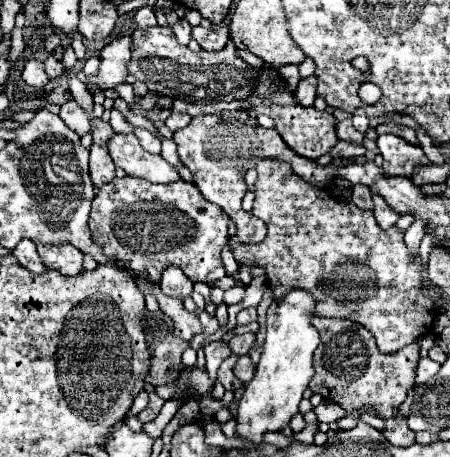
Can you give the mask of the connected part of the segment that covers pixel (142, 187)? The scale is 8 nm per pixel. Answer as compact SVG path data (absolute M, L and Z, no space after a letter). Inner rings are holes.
M125 176L103 184L93 200L89 228L103 252L125 268L159 282L169 264L177 264L191 282L211 284L225 276L221 248L227 242L225 212L207 202L197 186L177 180L173 184L149 184Z

